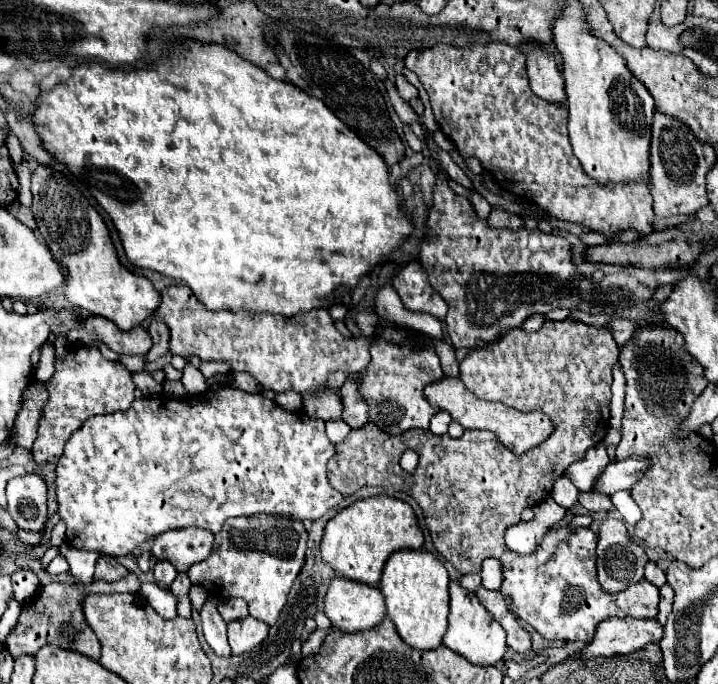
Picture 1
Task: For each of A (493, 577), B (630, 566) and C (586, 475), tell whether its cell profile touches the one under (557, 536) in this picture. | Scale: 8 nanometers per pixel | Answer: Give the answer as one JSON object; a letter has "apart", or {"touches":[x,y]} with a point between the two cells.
{"A":{"touches":[502,570]},"B":{"touches":[598,578]},"C":"apart"}

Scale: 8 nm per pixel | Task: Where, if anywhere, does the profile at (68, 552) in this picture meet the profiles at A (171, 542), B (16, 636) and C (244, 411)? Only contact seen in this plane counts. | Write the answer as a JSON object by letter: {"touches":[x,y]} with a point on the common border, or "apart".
{"A":"apart","B":{"touches":[83,584]},"C":{"touches":[83,549]}}

